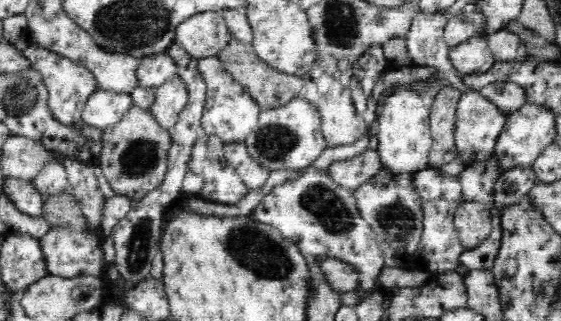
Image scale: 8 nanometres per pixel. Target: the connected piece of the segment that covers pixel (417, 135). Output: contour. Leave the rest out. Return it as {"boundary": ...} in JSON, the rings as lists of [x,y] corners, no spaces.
{"boundary":[[[404,88],[398,90],[393,95],[390,95],[386,100],[379,116],[379,132],[377,133],[378,160],[382,163],[382,168],[388,168],[392,174],[392,180],[396,182],[410,178],[413,182],[413,176],[421,170],[429,168],[430,150],[433,146],[433,141],[430,136],[429,116],[430,102],[432,96],[438,92],[438,88],[430,88],[428,92],[405,92]]]}

